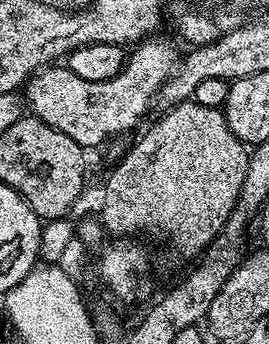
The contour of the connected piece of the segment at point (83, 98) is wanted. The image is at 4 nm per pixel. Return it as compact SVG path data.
M148 37L134 48L135 51L126 56L122 69L109 81L85 81L77 77L65 65L48 65L42 71L31 76L25 84L25 103L30 114L36 119L45 121L45 125L53 125L53 129L61 129L73 141L77 141L84 149L91 149L98 143L103 143L121 131L129 131L143 119L143 114L156 102L163 82L169 78L177 66L177 54L171 43L166 43L160 37Z

